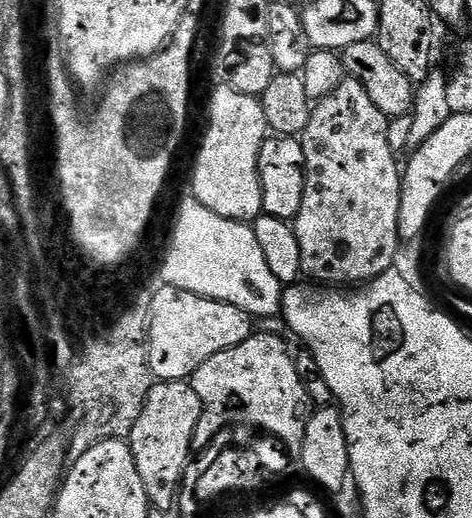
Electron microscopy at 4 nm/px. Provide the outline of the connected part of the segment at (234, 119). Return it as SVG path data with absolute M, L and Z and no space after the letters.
M219 85L216 88L211 95L207 136L195 159L193 196L213 213L251 225L256 217L263 214L259 154L261 145L269 138L263 104L256 96L237 93L237 89L232 87Z

